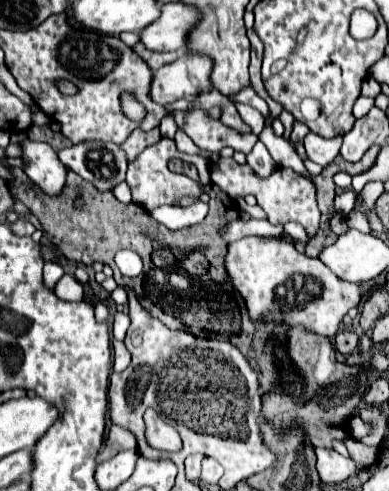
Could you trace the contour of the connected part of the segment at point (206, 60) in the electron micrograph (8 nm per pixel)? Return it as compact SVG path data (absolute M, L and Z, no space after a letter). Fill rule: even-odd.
M184 49L174 63L160 67L154 73L150 95L162 105L170 105L182 97L198 97L212 91L210 69L214 61L202 53Z

